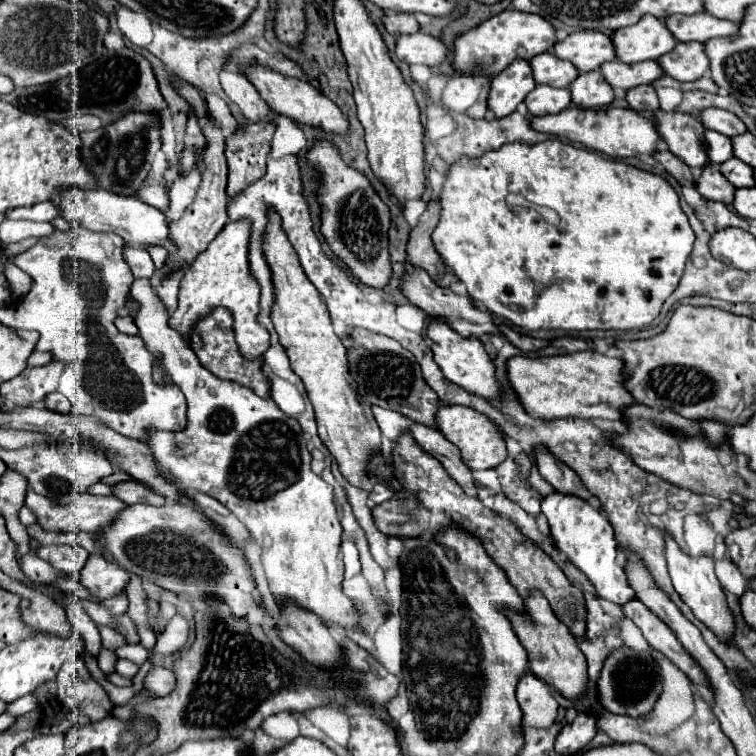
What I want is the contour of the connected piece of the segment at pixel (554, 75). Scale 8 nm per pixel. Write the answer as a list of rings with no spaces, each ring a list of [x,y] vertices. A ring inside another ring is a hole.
[[[552,52],[538,54],[530,60],[532,78],[536,84],[548,84],[554,88],[568,88],[570,82],[578,76],[574,66],[570,62],[562,62],[560,58],[554,58]]]

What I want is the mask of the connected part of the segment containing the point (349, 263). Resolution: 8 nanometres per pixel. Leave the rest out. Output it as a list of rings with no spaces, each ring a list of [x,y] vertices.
[[[316,140],[306,154],[306,160],[318,174],[320,188],[316,190],[316,198],[322,208],[320,232],[332,248],[332,254],[364,286],[386,288],[392,278],[392,260],[388,254],[388,206],[380,200],[368,178],[342,160],[332,142]]]

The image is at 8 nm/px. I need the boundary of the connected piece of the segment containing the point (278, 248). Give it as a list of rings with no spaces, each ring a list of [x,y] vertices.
[[[272,210],[268,212],[262,250],[270,266],[274,286],[274,306],[270,318],[274,330],[278,332],[278,340],[290,358],[290,366],[304,382],[306,394],[314,406],[318,434],[336,458],[342,476],[348,482],[362,482],[366,478],[366,470],[362,470],[362,466],[366,466],[366,454],[370,454],[370,450],[382,450],[382,434],[372,416],[370,404],[362,402],[352,388],[346,348],[332,330],[326,304],[314,284],[306,278],[298,254],[282,230],[282,220]]]

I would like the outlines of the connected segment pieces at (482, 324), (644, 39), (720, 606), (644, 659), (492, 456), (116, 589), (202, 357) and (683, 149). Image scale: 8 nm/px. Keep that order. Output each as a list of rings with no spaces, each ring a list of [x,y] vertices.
[[[412,270],[412,276],[406,274],[402,278],[402,290],[408,296],[408,300],[412,304],[416,304],[418,308],[422,308],[430,318],[442,318],[452,330],[456,330],[464,338],[472,336],[472,338],[480,340],[486,334],[502,336],[500,328],[496,326],[496,322],[488,310],[478,310],[468,296],[460,296],[460,294],[454,294],[450,288],[436,286],[428,274],[422,274],[422,270]]]
[[[642,16],[636,24],[616,30],[612,34],[612,44],[616,60],[624,64],[658,60],[676,46],[674,36],[666,30],[666,26],[662,26],[662,20],[654,16]]]
[[[666,534],[664,540],[664,550],[666,550],[666,562],[668,562],[668,572],[672,578],[672,584],[680,598],[692,608],[694,616],[702,620],[706,626],[714,630],[722,640],[732,640],[734,634],[730,634],[730,626],[734,626],[734,620],[730,618],[730,608],[726,604],[726,596],[722,592],[722,586],[714,574],[714,560],[710,556],[690,556],[686,554],[670,534]]]
[[[620,646],[612,650],[602,666],[600,678],[598,678],[598,698],[600,706],[612,714],[622,714],[630,718],[646,716],[654,710],[654,704],[658,696],[662,694],[662,682],[660,676],[656,674],[658,662],[652,656],[642,656],[630,646]]]
[[[440,406],[436,414],[436,426],[454,446],[458,446],[462,462],[470,470],[496,468],[500,462],[506,460],[506,442],[498,426],[494,426],[484,414],[478,414],[476,410],[470,410],[466,406]]]
[[[90,554],[80,578],[94,598],[106,600],[118,596],[126,588],[130,574],[102,554]]]
[[[214,310],[214,314],[206,316],[206,320],[202,320],[194,328],[194,334],[190,336],[190,342],[192,342],[190,346],[192,346],[194,354],[198,356],[198,360],[202,362],[202,366],[206,370],[212,370],[212,374],[216,378],[232,380],[232,382],[238,382],[242,386],[248,386],[262,398],[270,396],[270,386],[268,386],[268,382],[266,382],[266,378],[260,370],[262,358],[250,362],[250,360],[242,358],[242,354],[238,354],[238,346],[234,342],[234,332],[232,332],[232,318],[230,318],[228,310]]]
[[[656,110],[652,118],[660,138],[680,160],[684,160],[690,168],[706,166],[708,158],[704,150],[704,126],[696,116]]]

